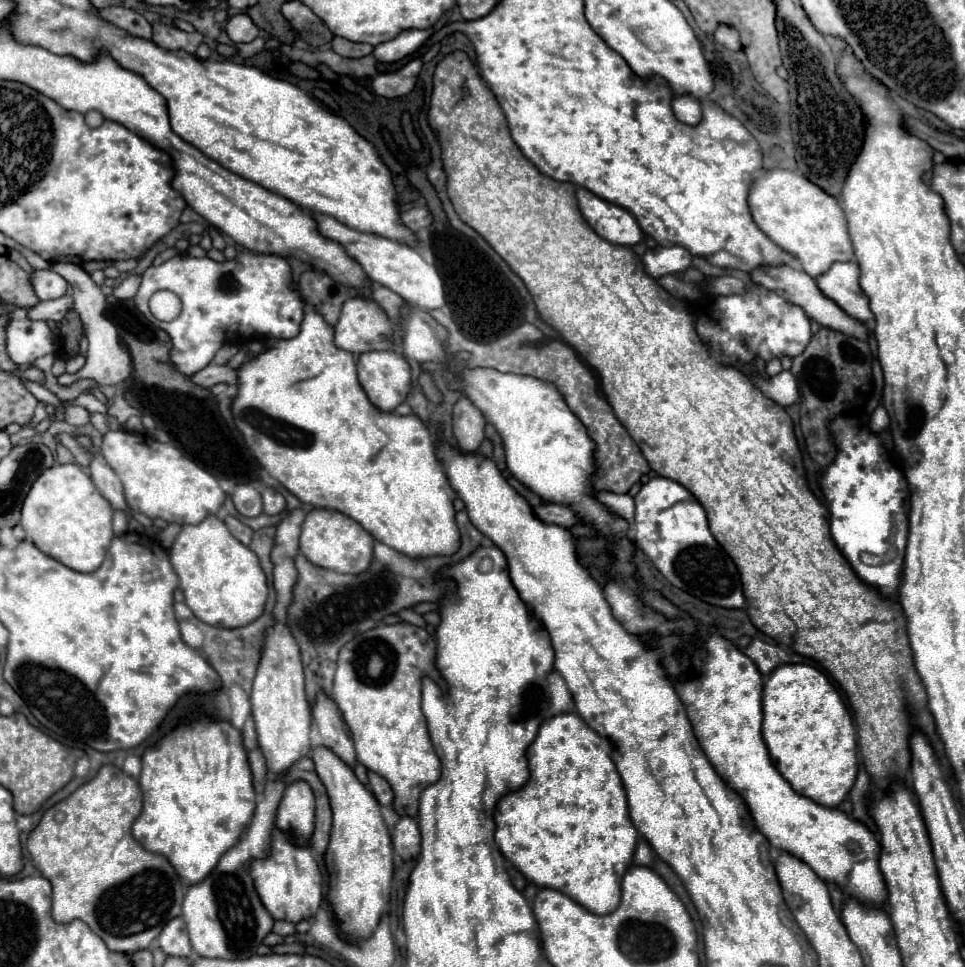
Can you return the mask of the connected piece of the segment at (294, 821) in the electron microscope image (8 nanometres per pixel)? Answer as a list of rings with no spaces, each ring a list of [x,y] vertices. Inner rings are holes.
[[[297,780],[289,784],[283,792],[281,804],[277,808],[277,826],[283,832],[291,832],[295,844],[307,844],[313,834],[315,820],[315,796],[307,782]]]

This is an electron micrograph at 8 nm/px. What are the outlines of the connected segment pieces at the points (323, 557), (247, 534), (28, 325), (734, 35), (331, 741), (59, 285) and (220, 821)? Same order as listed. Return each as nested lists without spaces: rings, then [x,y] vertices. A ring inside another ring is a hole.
[[[311,510],[301,526],[299,552],[315,566],[339,574],[361,574],[373,558],[373,536],[355,520],[333,510]]]
[[[227,516],[225,518],[225,524],[227,524],[227,528],[229,528],[229,532],[241,542],[241,544],[245,544],[245,546],[249,546],[251,544],[251,536],[253,536],[253,530],[249,528],[249,526],[245,526],[245,524],[241,524],[237,518],[233,518],[233,516]]]
[[[17,308],[11,314],[11,324],[7,326],[7,352],[11,360],[25,368],[31,366],[33,360],[57,352],[59,344],[47,322],[27,320],[25,308]]]
[[[721,24],[721,26],[715,30],[715,40],[717,40],[719,44],[723,44],[725,48],[729,48],[729,50],[741,50],[739,32],[737,32],[733,26]]]
[[[323,690],[317,692],[315,702],[313,702],[313,718],[319,726],[323,744],[331,748],[341,760],[345,760],[349,766],[355,766],[355,750],[353,750],[353,740],[351,732],[343,720],[343,714],[339,712],[337,704],[329,694]]]
[[[33,270],[29,274],[29,280],[39,300],[61,298],[67,290],[67,282],[53,270]]]
[[[199,714],[199,718],[195,722],[187,722],[187,724],[179,724],[177,728],[173,728],[171,732],[167,732],[155,746],[147,748],[143,754],[143,770],[139,776],[139,784],[143,790],[143,812],[139,814],[139,818],[133,824],[133,836],[137,838],[137,842],[151,852],[159,852],[165,854],[169,858],[169,862],[173,864],[173,868],[179,872],[179,878],[185,884],[197,884],[199,880],[203,880],[219,862],[219,858],[223,856],[223,852],[227,852],[229,848],[233,848],[239,840],[239,836],[243,834],[243,830],[249,826],[253,812],[255,812],[255,788],[253,788],[253,776],[251,776],[251,768],[249,768],[249,760],[247,760],[247,750],[243,746],[243,738],[241,732],[227,720],[213,720],[207,714]]]

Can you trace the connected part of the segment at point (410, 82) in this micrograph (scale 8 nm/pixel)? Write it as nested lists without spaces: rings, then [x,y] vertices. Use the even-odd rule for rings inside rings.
[[[415,58],[415,60],[411,60],[407,66],[403,66],[397,72],[379,74],[379,76],[369,78],[369,84],[371,84],[375,94],[385,96],[385,98],[407,96],[415,86],[415,80],[417,80],[417,74],[421,70],[421,64],[423,64],[421,58]]]

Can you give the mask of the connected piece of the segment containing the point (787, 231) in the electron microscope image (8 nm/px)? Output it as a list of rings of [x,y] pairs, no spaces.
[[[773,168],[757,178],[749,190],[749,208],[755,224],[781,250],[793,254],[795,264],[809,276],[821,276],[833,262],[853,260],[853,246],[847,232],[845,212],[833,196],[815,188],[805,176]]]

